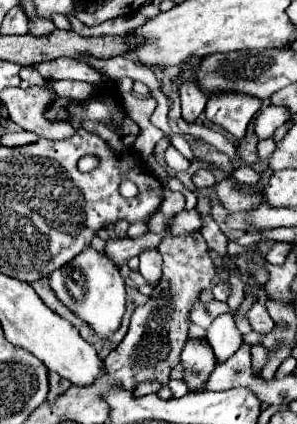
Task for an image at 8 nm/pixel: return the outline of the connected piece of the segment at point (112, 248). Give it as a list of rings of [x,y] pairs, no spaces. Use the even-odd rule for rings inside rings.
[[[147,232],[139,238],[121,238],[121,240],[107,240],[107,246],[105,246],[105,252],[115,258],[115,264],[119,266],[125,266],[129,258],[133,256],[139,256],[143,250],[149,248],[149,244],[155,244],[155,248],[161,244],[163,236],[161,234],[155,234],[155,232]]]

